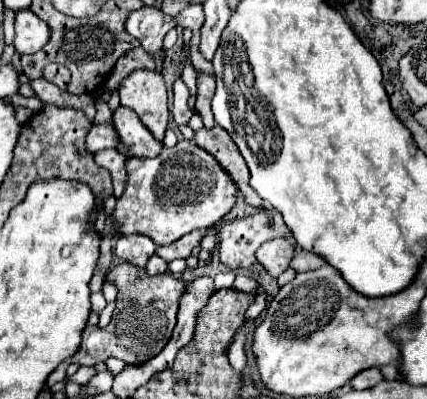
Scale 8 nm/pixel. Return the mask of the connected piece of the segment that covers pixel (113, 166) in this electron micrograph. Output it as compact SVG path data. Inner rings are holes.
M116 148L110 150L102 150L94 154L96 164L104 166L114 180L114 196L120 198L122 192L126 190L126 182L128 182L128 174L126 174L126 156L120 154Z

